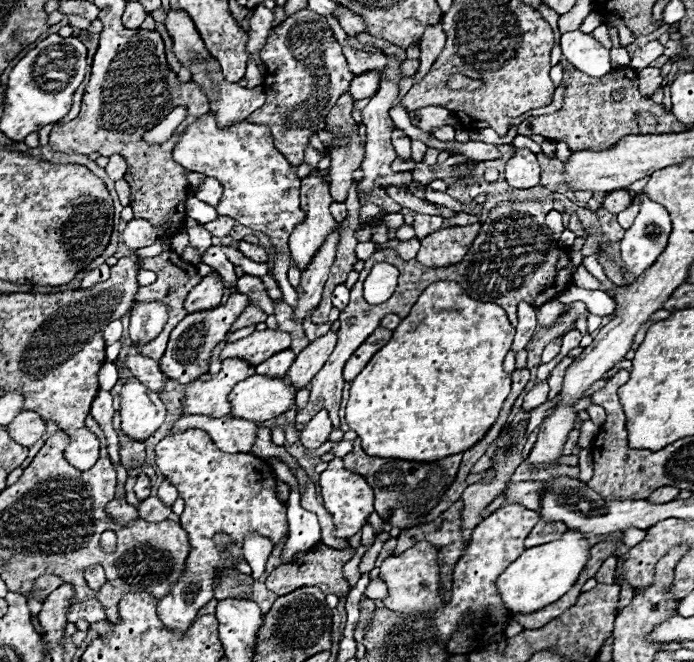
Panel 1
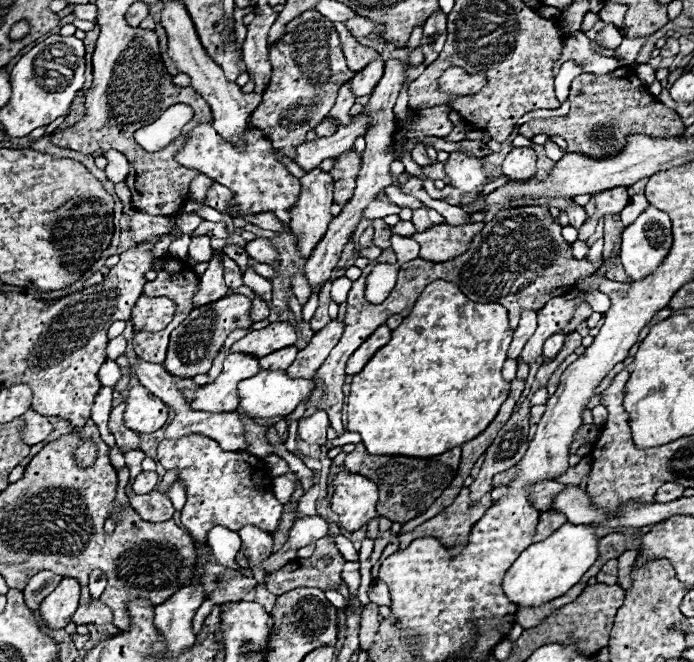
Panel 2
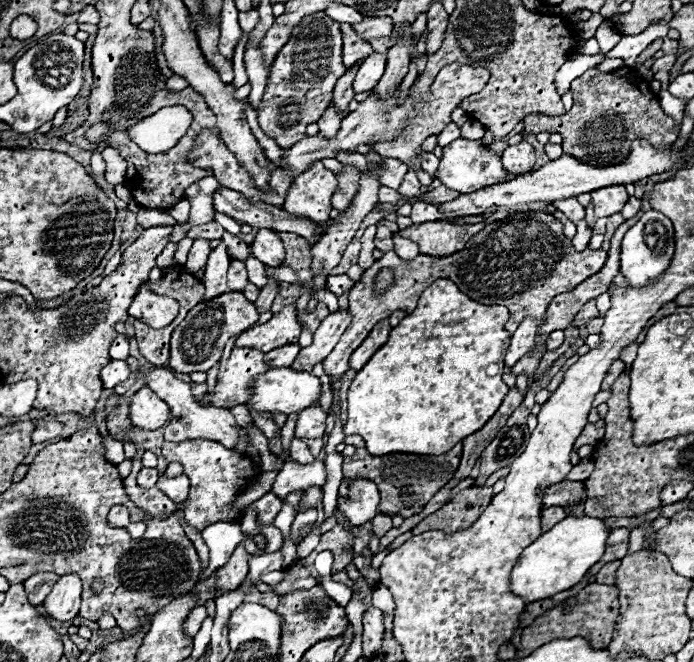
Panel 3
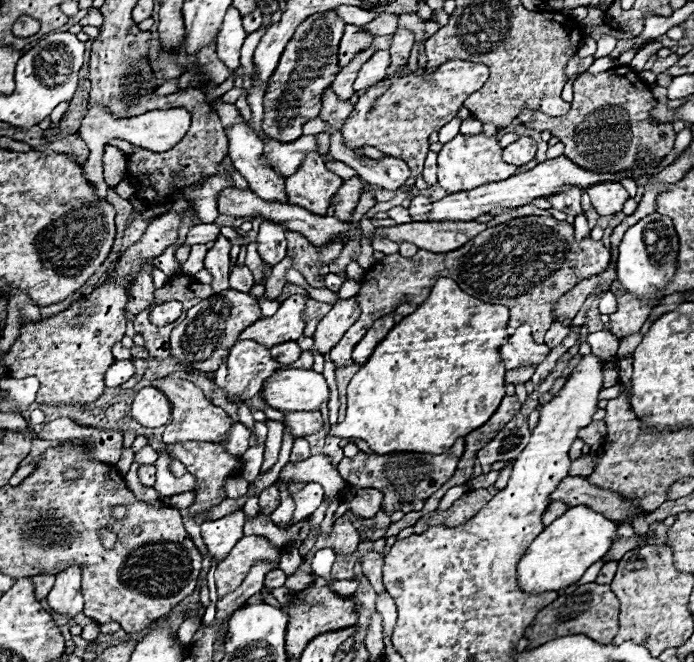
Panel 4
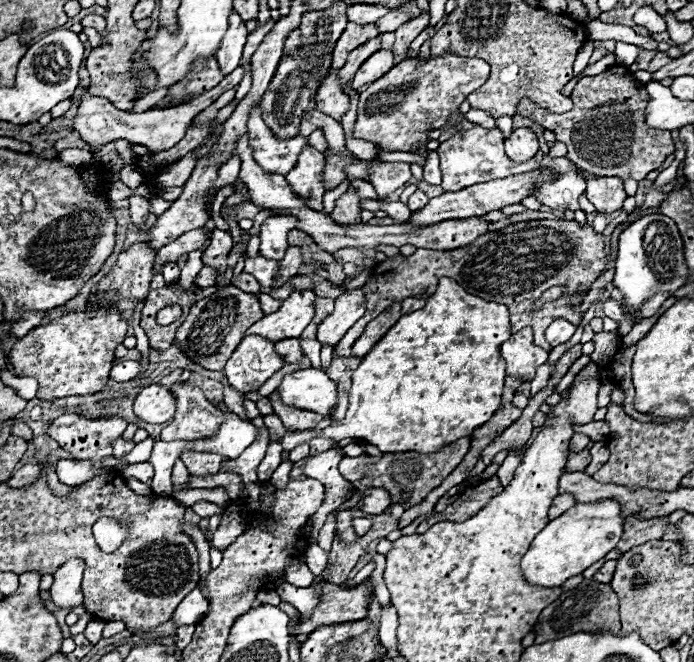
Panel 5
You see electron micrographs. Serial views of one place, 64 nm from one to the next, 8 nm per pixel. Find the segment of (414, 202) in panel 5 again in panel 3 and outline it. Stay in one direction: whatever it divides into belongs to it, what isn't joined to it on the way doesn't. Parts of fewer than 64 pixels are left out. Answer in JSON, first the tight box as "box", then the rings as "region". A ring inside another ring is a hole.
{"box":[410,202,442,224],"region":[[[416,202],[412,206],[412,214],[410,214],[412,222],[414,224],[422,224],[422,222],[434,222],[438,218],[442,218],[442,214],[438,212],[436,206],[432,204],[426,204],[426,202]]]}

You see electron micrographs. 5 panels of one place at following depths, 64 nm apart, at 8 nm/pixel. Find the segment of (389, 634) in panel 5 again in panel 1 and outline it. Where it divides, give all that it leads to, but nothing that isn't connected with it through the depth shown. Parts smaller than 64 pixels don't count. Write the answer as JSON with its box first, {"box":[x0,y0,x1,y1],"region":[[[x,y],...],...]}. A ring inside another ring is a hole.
{"box":[364,578,388,600],"region":[[[376,578],[376,580],[370,580],[370,584],[366,586],[366,592],[364,592],[368,598],[372,600],[384,600],[388,590],[386,590],[386,584],[382,578]]]}

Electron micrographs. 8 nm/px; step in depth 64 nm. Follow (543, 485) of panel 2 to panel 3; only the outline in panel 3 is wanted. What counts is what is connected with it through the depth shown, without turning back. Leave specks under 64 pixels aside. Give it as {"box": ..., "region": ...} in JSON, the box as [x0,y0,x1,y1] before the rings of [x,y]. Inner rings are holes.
{"box":[542,482,586,508],"region":[[[558,482],[558,484],[550,484],[544,494],[542,494],[542,508],[548,506],[566,506],[570,500],[584,500],[586,498],[586,490],[582,482]]]}

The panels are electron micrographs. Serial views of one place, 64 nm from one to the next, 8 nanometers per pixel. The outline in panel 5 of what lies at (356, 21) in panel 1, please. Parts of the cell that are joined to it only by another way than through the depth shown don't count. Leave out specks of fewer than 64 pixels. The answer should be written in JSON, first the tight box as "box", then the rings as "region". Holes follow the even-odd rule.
{"box":[374,10,408,34],"region":[[[394,10],[394,12],[388,12],[384,18],[380,18],[380,20],[374,22],[374,24],[378,24],[380,34],[384,34],[384,32],[394,32],[394,30],[396,30],[398,26],[402,26],[406,20],[408,20],[408,16],[406,16],[404,12]]]}

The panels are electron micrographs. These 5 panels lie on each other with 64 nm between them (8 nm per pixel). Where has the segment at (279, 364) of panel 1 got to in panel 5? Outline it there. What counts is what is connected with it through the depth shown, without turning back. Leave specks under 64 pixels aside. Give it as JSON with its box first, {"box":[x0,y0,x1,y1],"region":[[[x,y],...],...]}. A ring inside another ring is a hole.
{"box":[274,338,304,362],"region":[[[298,338],[284,340],[284,342],[276,342],[276,344],[274,344],[274,350],[280,354],[280,358],[282,358],[284,362],[298,362],[298,358],[304,356],[304,352],[300,350]]]}

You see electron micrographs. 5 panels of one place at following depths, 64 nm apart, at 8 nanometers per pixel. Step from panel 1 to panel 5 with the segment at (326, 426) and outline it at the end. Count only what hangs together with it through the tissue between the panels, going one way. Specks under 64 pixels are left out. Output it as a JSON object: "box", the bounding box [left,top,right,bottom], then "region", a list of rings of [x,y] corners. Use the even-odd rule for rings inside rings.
{"box":[270,392,322,432],"region":[[[274,392],[270,394],[270,400],[272,400],[272,406],[274,406],[274,412],[278,414],[278,418],[282,420],[286,430],[292,430],[292,432],[312,430],[322,420],[320,414],[314,414],[314,412],[308,412],[308,410],[294,410],[290,406],[282,406]]]}

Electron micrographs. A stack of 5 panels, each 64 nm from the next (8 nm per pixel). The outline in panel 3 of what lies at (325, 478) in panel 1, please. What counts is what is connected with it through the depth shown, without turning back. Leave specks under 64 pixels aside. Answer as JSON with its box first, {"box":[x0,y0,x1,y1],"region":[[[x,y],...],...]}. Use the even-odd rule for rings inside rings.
{"box":[338,478,380,528],"region":[[[342,478],[338,490],[338,510],[350,528],[370,522],[378,514],[378,502],[380,496],[374,482],[362,478]]]}

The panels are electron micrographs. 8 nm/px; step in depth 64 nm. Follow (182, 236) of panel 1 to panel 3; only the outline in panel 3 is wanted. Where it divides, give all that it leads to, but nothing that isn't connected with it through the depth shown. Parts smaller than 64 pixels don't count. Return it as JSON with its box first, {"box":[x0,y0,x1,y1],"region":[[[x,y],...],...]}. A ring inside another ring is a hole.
{"box":[174,237,193,266],"region":[[[185,237],[180,242],[177,243],[177,248],[174,254],[174,259],[178,264],[182,264],[182,266],[186,263],[188,253],[193,244],[193,240]]]}

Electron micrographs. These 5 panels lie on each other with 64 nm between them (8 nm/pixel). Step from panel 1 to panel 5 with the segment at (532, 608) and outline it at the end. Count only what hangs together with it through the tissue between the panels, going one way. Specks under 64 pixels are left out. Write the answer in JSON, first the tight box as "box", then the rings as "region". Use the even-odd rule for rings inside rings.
{"box":[522,500,622,586],"region":[[[604,500],[600,504],[576,504],[562,516],[546,524],[546,528],[536,534],[530,550],[522,558],[522,576],[532,586],[562,586],[572,576],[582,574],[588,566],[604,558],[622,536],[620,506],[614,500]]]}

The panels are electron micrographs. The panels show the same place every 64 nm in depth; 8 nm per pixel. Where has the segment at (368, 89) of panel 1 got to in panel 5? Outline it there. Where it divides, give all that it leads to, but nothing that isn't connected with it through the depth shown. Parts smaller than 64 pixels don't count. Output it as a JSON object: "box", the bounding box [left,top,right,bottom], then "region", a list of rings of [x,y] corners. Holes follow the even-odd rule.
{"box":[352,50,394,90],"region":[[[378,50],[376,54],[372,54],[358,70],[354,82],[352,82],[352,88],[358,90],[362,88],[364,84],[370,84],[370,82],[376,82],[378,78],[382,78],[390,68],[394,66],[394,60],[392,60],[392,52],[390,50]]]}

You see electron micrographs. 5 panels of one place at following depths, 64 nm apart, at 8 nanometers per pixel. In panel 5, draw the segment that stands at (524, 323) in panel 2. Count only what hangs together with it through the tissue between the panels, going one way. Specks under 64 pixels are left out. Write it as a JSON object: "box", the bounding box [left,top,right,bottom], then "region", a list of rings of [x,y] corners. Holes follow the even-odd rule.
{"box":[500,326,548,382],"region":[[[530,326],[522,328],[518,334],[512,334],[508,342],[500,348],[506,360],[506,374],[522,376],[524,382],[530,382],[536,368],[548,360],[548,352],[534,344]]]}

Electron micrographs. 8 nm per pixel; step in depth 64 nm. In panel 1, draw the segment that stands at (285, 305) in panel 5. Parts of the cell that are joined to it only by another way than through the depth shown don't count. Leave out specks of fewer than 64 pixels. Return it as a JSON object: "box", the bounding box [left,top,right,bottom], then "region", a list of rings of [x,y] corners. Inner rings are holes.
{"box":[220,330,290,366],"region":[[[256,330],[246,338],[226,344],[220,352],[220,358],[240,358],[250,366],[258,366],[272,354],[278,354],[286,348],[290,348],[290,334],[280,330]]]}

